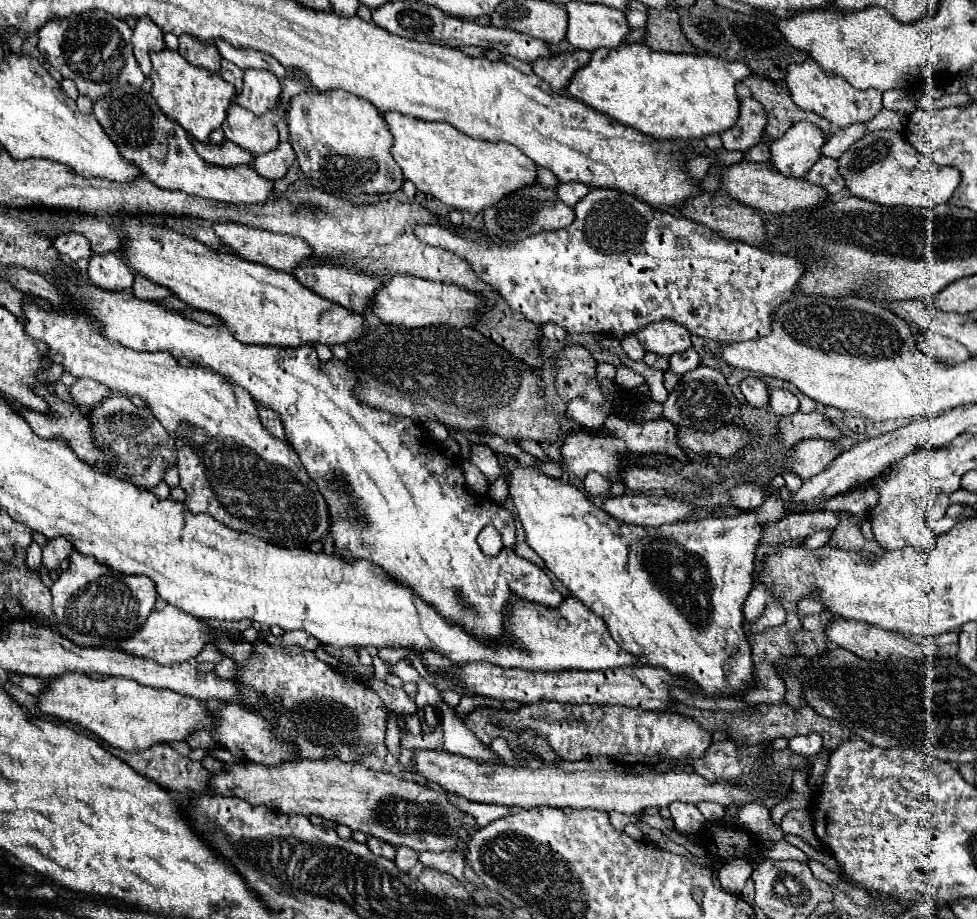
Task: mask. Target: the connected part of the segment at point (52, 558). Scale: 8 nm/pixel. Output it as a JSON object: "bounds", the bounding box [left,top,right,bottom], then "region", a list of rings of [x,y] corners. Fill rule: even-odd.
{"bounds":[43,538,73,570],"region":[[[65,538],[47,540],[47,544],[43,548],[43,566],[47,570],[57,570],[61,560],[69,558],[71,552],[73,552],[73,546],[69,546],[69,542],[65,542]]]}

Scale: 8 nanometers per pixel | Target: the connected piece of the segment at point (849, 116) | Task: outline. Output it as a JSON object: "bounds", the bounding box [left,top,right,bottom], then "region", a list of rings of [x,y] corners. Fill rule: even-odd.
{"bounds":[785,60,883,128],"region":[[[805,60],[801,64],[791,64],[785,82],[787,82],[787,88],[793,96],[793,102],[797,102],[799,108],[823,116],[825,120],[829,120],[837,128],[847,128],[851,124],[869,122],[883,108],[879,90],[857,90],[845,78],[825,72],[813,60]]]}

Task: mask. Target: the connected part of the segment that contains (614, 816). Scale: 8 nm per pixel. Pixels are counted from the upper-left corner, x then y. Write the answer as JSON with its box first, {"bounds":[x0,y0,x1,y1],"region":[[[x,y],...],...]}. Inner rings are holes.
{"bounds":[609,812,639,832],"region":[[[611,812],[609,818],[611,818],[611,826],[613,826],[615,830],[621,830],[621,832],[623,832],[623,828],[625,828],[627,824],[639,820],[637,816],[627,816],[627,814],[617,814],[617,812]]]}

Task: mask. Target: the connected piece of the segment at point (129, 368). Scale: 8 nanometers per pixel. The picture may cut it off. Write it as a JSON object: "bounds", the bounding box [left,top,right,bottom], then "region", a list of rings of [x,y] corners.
{"bounds":[21,294,329,548],"region":[[[31,294],[25,296],[21,310],[25,314],[23,328],[25,332],[47,344],[45,356],[61,364],[63,370],[75,378],[89,378],[103,386],[107,386],[115,394],[123,396],[139,396],[153,416],[161,422],[161,426],[175,440],[179,462],[179,486],[185,490],[185,506],[199,514],[205,512],[213,516],[217,522],[239,530],[255,534],[267,542],[285,548],[307,548],[309,542],[321,540],[321,536],[329,530],[329,512],[321,492],[315,482],[305,472],[299,462],[293,446],[287,440],[273,438],[259,422],[257,406],[249,398],[249,394],[237,386],[231,386],[219,374],[213,374],[201,366],[179,366],[179,362],[169,352],[139,352],[121,346],[119,342],[111,342],[101,334],[101,326],[93,322],[93,318],[85,314],[73,314],[63,310],[47,310],[39,306]]]}

